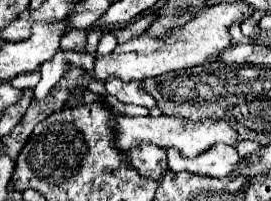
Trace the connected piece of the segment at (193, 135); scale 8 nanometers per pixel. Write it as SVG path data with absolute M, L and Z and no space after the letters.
M115 115L115 133L117 133L117 147L121 151L125 149L135 149L141 145L157 145L161 149L177 149L181 157L197 157L205 149L225 143L225 145L237 145L239 137L237 131L231 129L227 121L193 121L193 119L183 119L183 117L169 117L169 115L159 115L159 117L129 117L129 115Z

